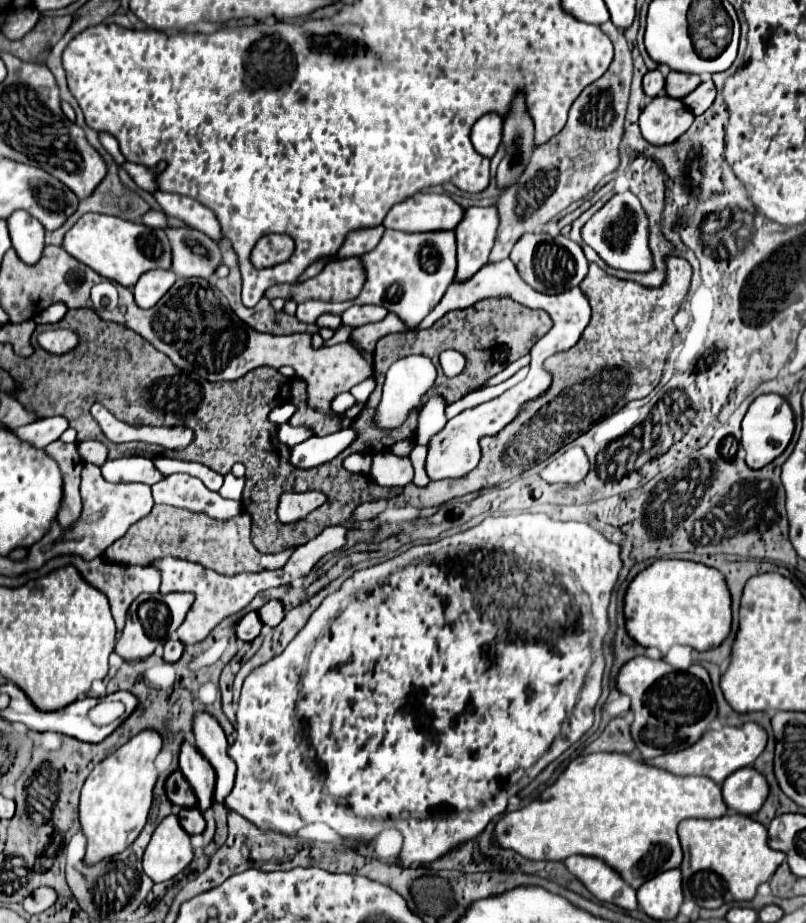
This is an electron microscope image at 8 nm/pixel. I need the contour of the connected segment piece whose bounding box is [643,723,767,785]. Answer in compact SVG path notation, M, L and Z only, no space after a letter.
M745 723L741 727L721 727L719 731L707 729L695 745L675 751L675 753L665 753L663 757L643 759L643 763L665 769L673 775L705 775L713 779L717 785L721 785L737 769L753 765L753 761L761 755L765 745L767 745L765 729L759 727L757 723Z

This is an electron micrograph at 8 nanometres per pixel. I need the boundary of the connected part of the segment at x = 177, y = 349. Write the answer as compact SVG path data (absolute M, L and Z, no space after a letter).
M177 279L169 293L153 309L147 311L137 307L131 289L117 285L117 291L117 309L99 315L107 321L127 325L131 331L139 333L145 341L149 341L155 349L165 353L173 361L173 365L183 371L197 373L207 381L233 381L261 365L269 365L275 369L291 365L295 367L297 377L307 381L309 405L335 415L329 407L331 399L339 393L349 391L373 373L365 357L349 343L314 349L311 345L311 333L277 337L251 329L231 311L225 295L211 281L205 279Z

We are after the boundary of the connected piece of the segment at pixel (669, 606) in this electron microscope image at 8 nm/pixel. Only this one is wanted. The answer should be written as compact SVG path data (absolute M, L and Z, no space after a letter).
M657 559L629 583L623 615L627 635L643 647L657 647L661 655L675 643L707 651L719 647L731 631L731 597L717 569L681 559Z

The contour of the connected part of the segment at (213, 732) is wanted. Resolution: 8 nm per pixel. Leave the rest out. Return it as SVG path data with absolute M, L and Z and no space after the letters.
M195 713L193 735L195 735L197 749L211 763L211 767L215 769L215 775L217 775L213 799L223 803L223 797L227 797L229 789L233 789L233 777L235 777L235 765L227 755L225 733L213 715Z

